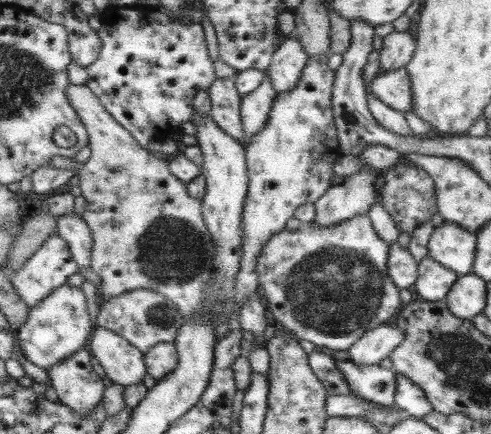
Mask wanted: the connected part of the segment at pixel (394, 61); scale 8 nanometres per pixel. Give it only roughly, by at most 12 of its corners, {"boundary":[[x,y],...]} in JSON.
{"boundary":[[396,31],[383,37],[380,72],[408,64],[416,39]]}

